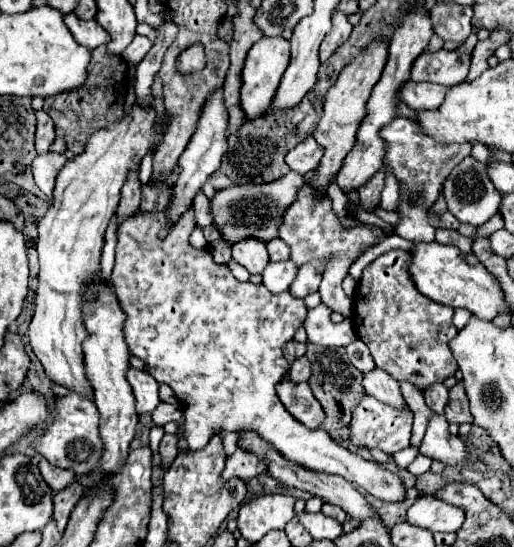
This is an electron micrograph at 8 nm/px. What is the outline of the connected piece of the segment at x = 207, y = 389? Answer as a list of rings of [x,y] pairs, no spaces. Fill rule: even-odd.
[[[192,208],[180,218],[180,224],[172,228],[168,240],[156,240],[162,220],[164,212],[156,216],[144,216],[142,212],[138,212],[118,228],[112,286],[126,314],[124,340],[130,352],[146,362],[148,372],[152,372],[156,382],[168,384],[180,398],[178,402],[186,418],[182,428],[190,450],[204,448],[214,430],[236,432],[240,428],[252,428],[282,456],[288,456],[288,460],[296,460],[298,464],[304,464],[314,472],[344,476],[348,482],[356,484],[382,502],[396,504],[406,500],[406,488],[394,472],[372,460],[362,458],[360,454],[346,450],[344,446],[334,442],[324,430],[304,428],[298,420],[292,420],[292,416],[288,416],[286,408],[280,404],[276,396],[276,384],[290,370],[282,356],[282,346],[292,340],[294,332],[304,324],[304,302],[300,298],[292,298],[290,292],[272,294],[262,284],[238,282],[232,276],[230,268],[220,268],[218,264],[212,264],[212,254],[208,250],[192,248],[188,242],[188,236],[194,230]]]

